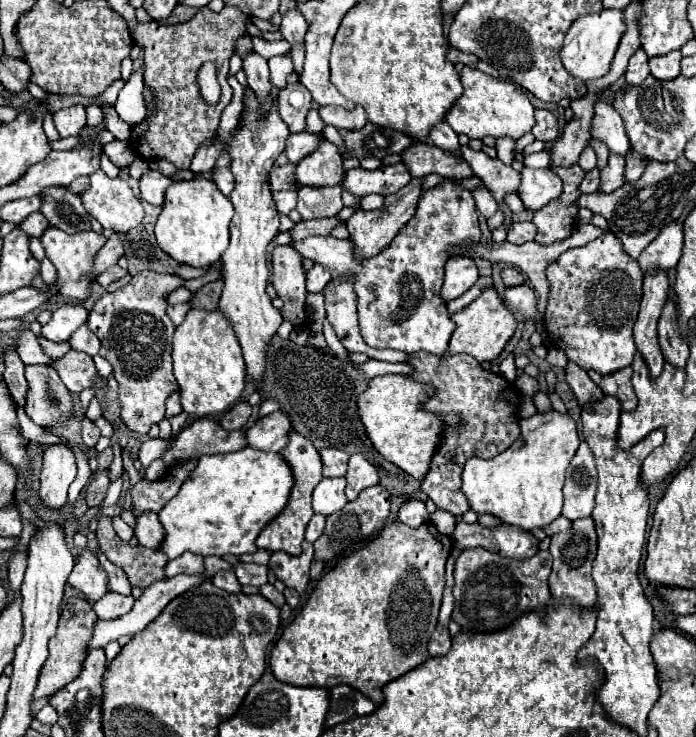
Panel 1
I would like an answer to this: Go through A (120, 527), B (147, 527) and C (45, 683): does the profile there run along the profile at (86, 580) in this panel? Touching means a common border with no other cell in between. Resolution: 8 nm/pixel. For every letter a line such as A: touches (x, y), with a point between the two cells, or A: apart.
A: apart
B: apart
C: touches (85, 599)

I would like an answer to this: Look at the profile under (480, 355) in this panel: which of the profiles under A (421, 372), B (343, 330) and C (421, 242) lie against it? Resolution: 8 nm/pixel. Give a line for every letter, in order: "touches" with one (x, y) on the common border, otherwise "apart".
A: touches (467, 354)
B: apart
C: touches (451, 333)

